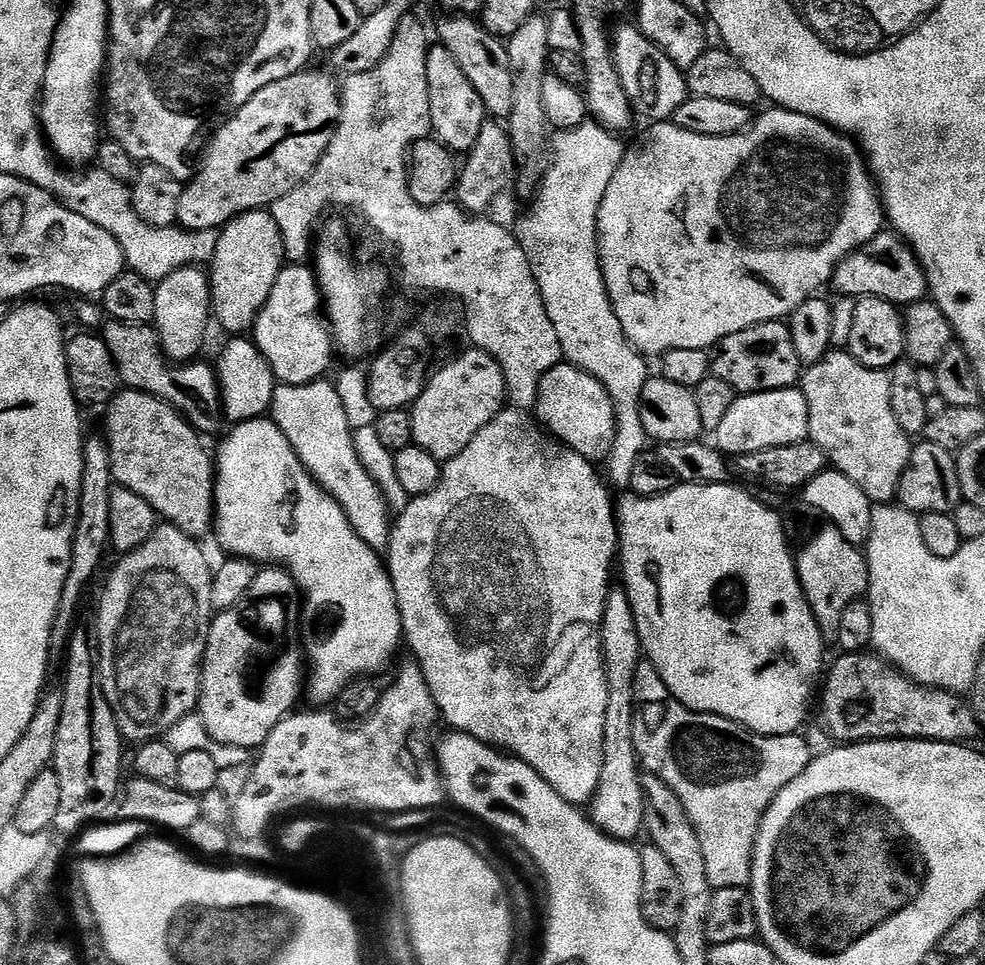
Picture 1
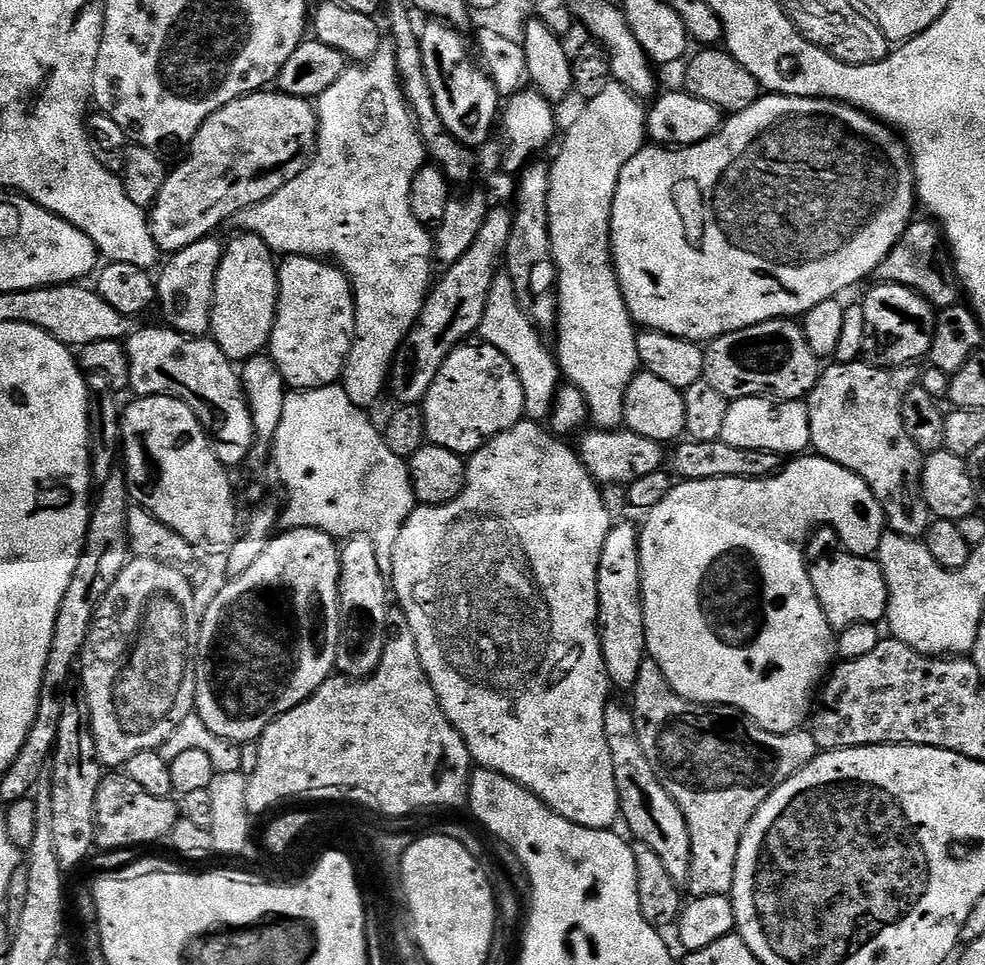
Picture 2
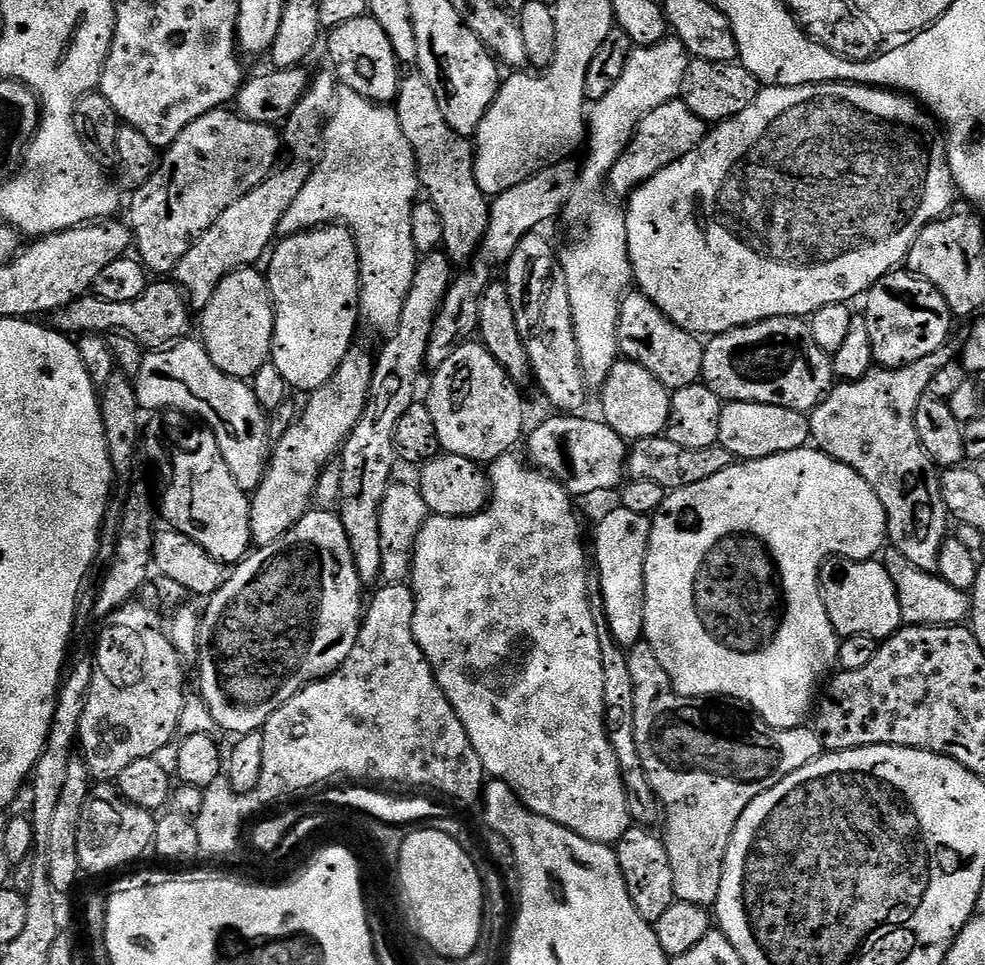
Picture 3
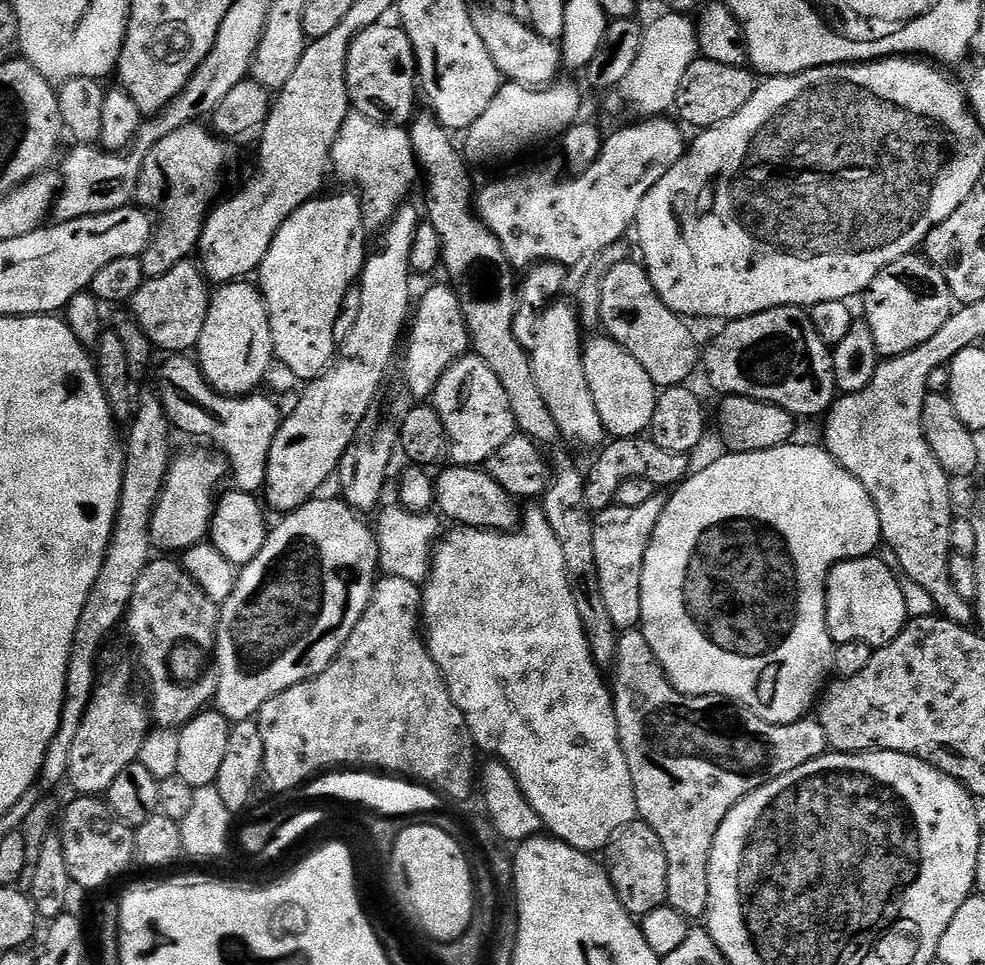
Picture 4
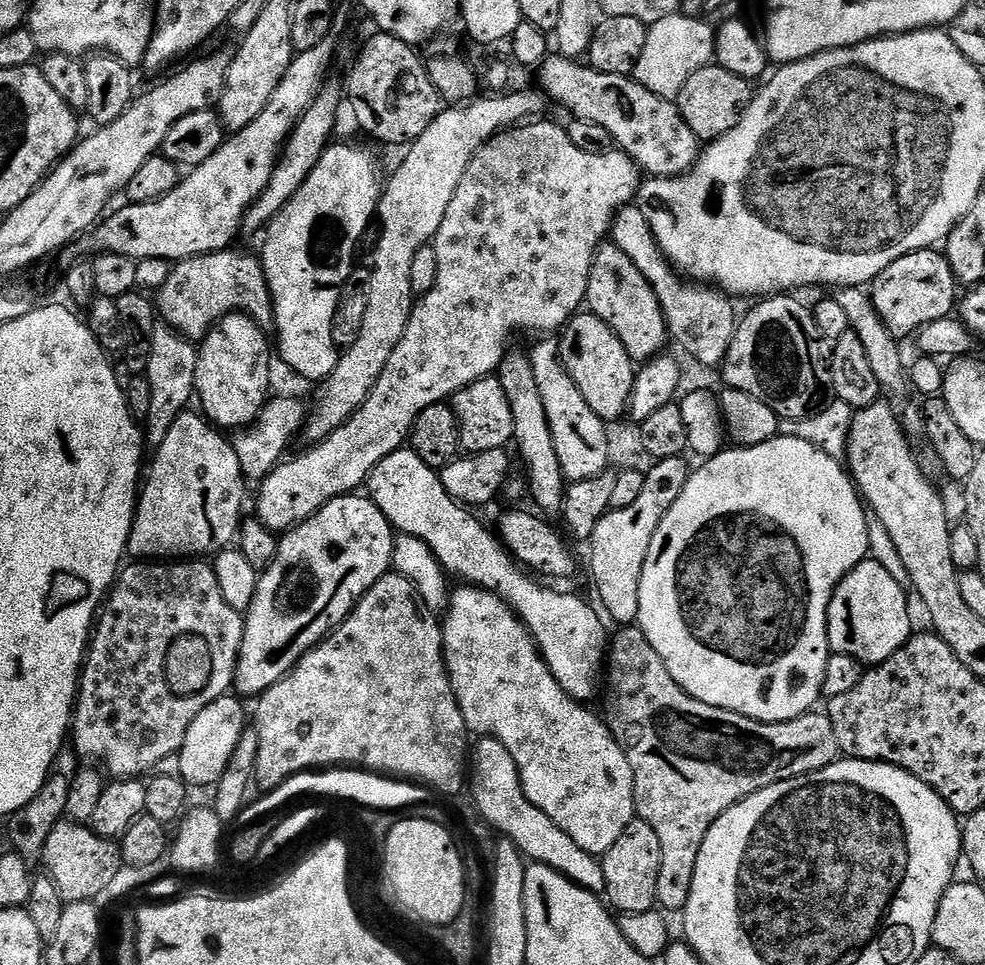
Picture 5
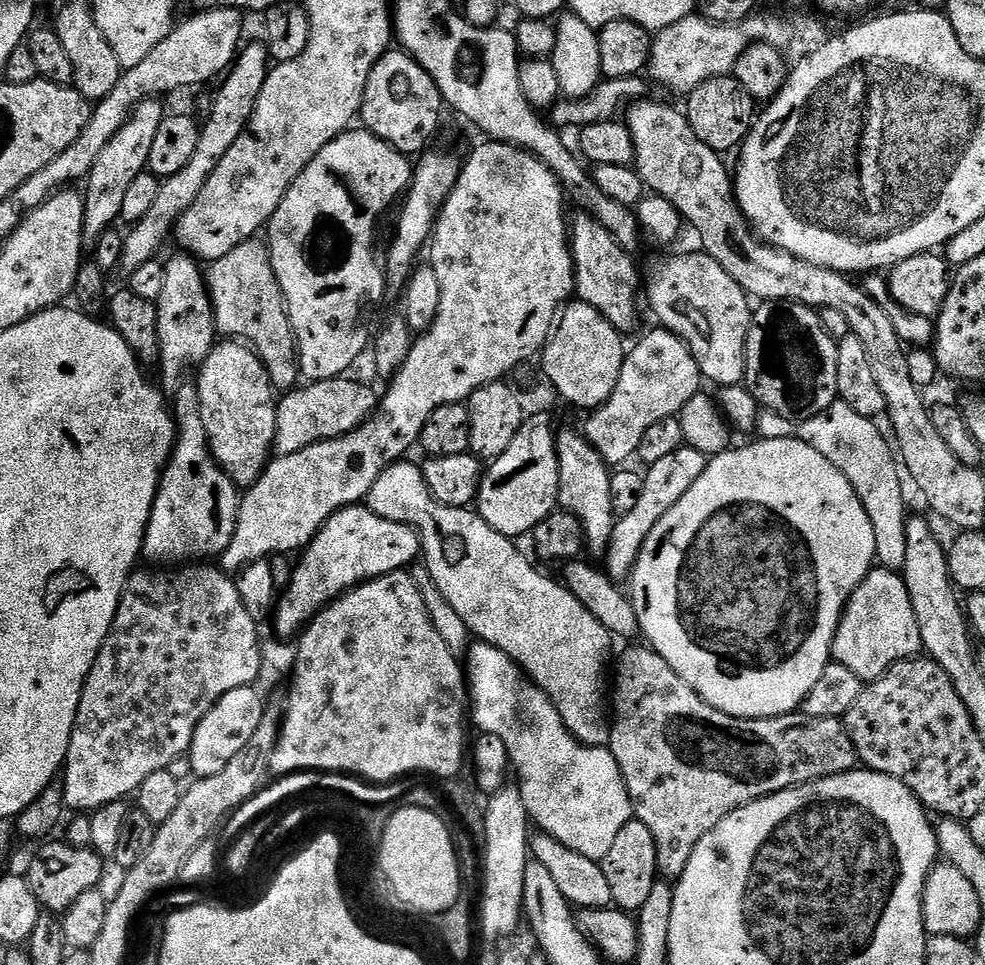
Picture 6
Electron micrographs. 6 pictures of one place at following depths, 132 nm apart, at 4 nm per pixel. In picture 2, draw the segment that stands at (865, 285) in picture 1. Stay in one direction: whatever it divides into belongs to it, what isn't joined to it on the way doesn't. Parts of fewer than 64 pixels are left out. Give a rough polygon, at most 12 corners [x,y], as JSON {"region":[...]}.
{"region":[[913,219],[882,258],[879,283],[914,290],[933,309],[962,289],[940,225]]}

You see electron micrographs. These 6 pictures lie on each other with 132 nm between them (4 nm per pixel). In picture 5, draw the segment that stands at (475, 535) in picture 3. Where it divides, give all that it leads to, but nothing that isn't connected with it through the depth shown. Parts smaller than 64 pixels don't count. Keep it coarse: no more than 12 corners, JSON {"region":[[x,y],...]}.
{"region":[[485,588],[443,617],[469,733],[594,857],[637,819],[607,723]]}

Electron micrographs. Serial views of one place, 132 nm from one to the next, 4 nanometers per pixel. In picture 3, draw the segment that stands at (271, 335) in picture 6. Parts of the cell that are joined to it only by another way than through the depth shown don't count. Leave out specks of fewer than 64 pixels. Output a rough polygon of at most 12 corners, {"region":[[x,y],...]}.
{"region":[[168,278],[132,302],[85,294],[55,313],[65,334],[124,332],[148,350],[183,337],[190,305]]}

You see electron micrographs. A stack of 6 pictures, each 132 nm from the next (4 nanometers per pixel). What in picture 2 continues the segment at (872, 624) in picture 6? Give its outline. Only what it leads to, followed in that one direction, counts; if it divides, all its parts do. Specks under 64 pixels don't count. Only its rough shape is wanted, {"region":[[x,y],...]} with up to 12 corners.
{"region":[[851,550],[810,568],[836,634],[888,615],[879,559]]}

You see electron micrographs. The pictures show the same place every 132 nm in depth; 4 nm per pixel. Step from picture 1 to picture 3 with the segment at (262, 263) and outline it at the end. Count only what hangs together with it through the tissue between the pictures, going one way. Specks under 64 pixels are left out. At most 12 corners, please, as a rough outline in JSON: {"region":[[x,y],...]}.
{"region":[[237,268],[199,313],[214,366],[248,380],[272,355],[276,309]]}

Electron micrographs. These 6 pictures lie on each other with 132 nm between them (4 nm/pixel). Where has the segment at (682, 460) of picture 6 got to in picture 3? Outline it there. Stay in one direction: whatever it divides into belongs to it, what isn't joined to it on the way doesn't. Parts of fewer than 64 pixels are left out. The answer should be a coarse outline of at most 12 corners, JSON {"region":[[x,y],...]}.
{"region":[[613,506],[594,576],[610,634],[644,640],[651,519]]}

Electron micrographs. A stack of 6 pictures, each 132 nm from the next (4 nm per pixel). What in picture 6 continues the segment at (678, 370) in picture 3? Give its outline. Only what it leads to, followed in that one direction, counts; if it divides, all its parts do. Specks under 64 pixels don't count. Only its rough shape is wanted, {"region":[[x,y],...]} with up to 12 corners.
{"region":[[595,218],[570,224],[575,295],[636,328],[633,257]]}

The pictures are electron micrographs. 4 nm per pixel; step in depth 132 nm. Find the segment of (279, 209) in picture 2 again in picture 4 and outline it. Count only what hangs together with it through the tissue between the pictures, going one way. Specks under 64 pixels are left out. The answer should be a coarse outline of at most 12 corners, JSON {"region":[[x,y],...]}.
{"region":[[349,111],[333,169],[355,186],[369,229],[409,198],[407,131]]}

